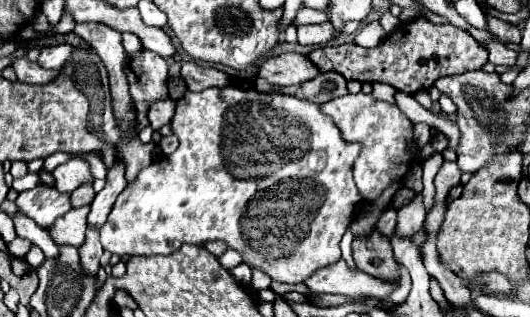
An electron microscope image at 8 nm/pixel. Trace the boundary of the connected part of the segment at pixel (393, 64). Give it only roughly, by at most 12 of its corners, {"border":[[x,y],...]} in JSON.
{"border":[[425,17],[381,45],[319,47],[321,71],[429,89],[481,69],[488,52],[467,31]]}

